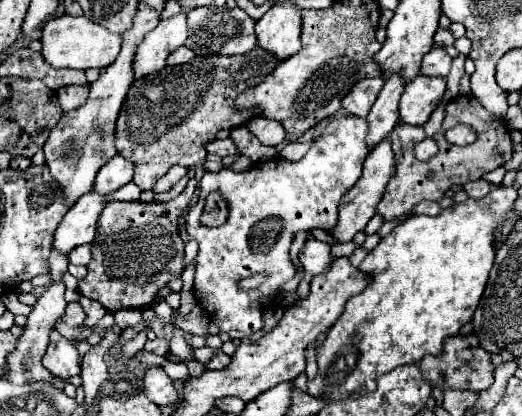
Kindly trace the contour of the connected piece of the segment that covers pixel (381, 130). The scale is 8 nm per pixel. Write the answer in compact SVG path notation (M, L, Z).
M395 74L385 82L383 90L379 92L373 108L365 118L369 122L369 134L365 136L369 150L373 150L383 138L387 138L389 130L393 130L393 126L399 122L399 98L403 90L405 84L401 76Z

